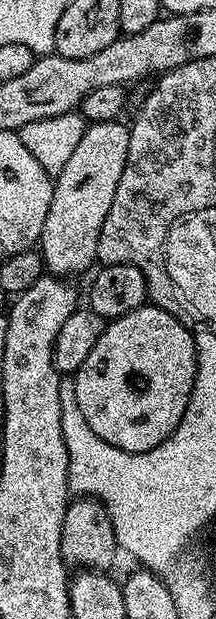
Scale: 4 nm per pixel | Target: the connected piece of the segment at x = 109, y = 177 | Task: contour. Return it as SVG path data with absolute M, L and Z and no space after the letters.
M120 120L92 122L82 134L82 142L70 154L70 162L62 166L52 186L50 214L38 241L44 251L44 264L49 273L61 278L72 278L75 272L84 272L96 260L102 222L114 202L114 190L122 178L130 150L130 128Z

